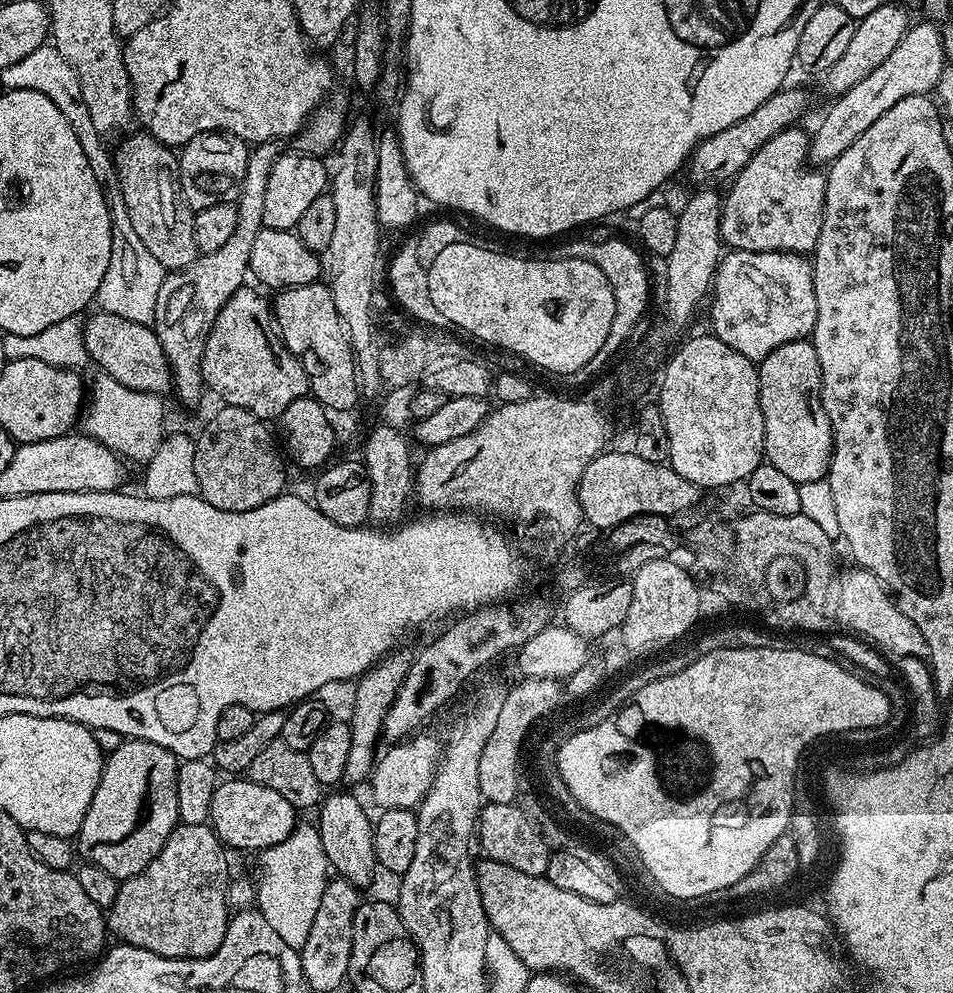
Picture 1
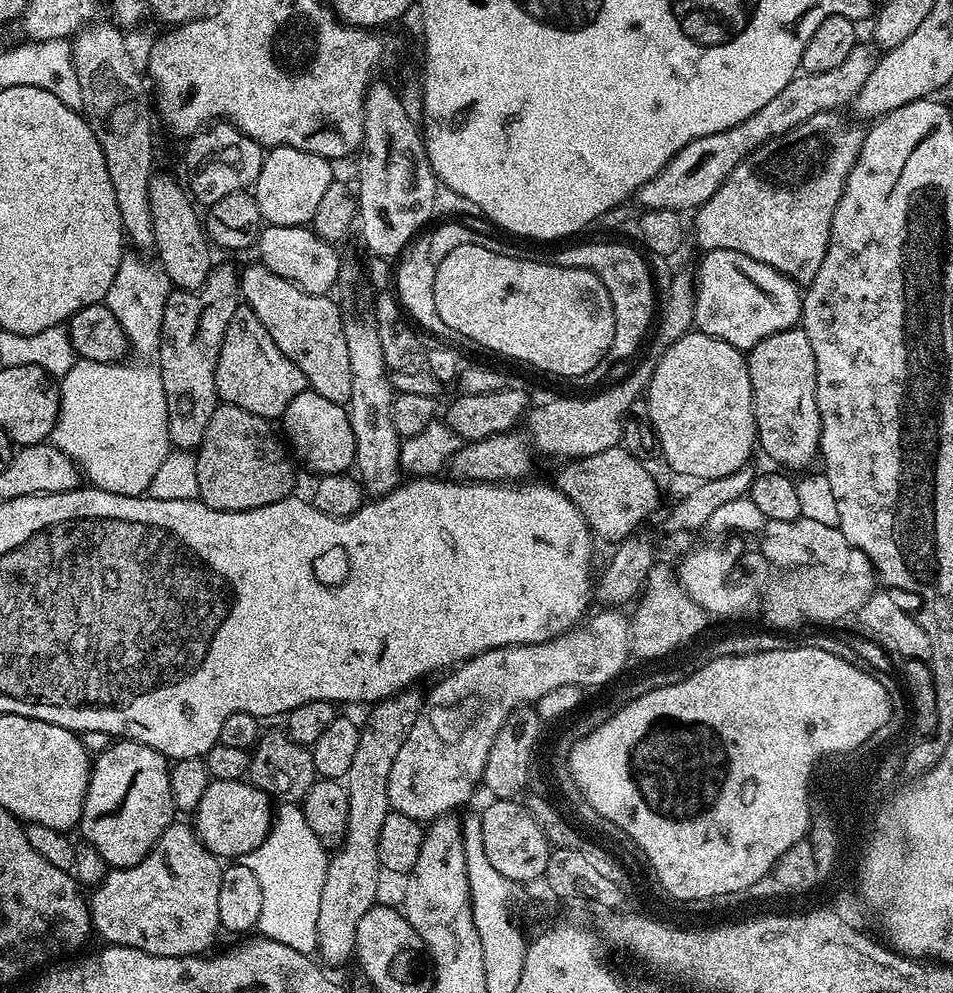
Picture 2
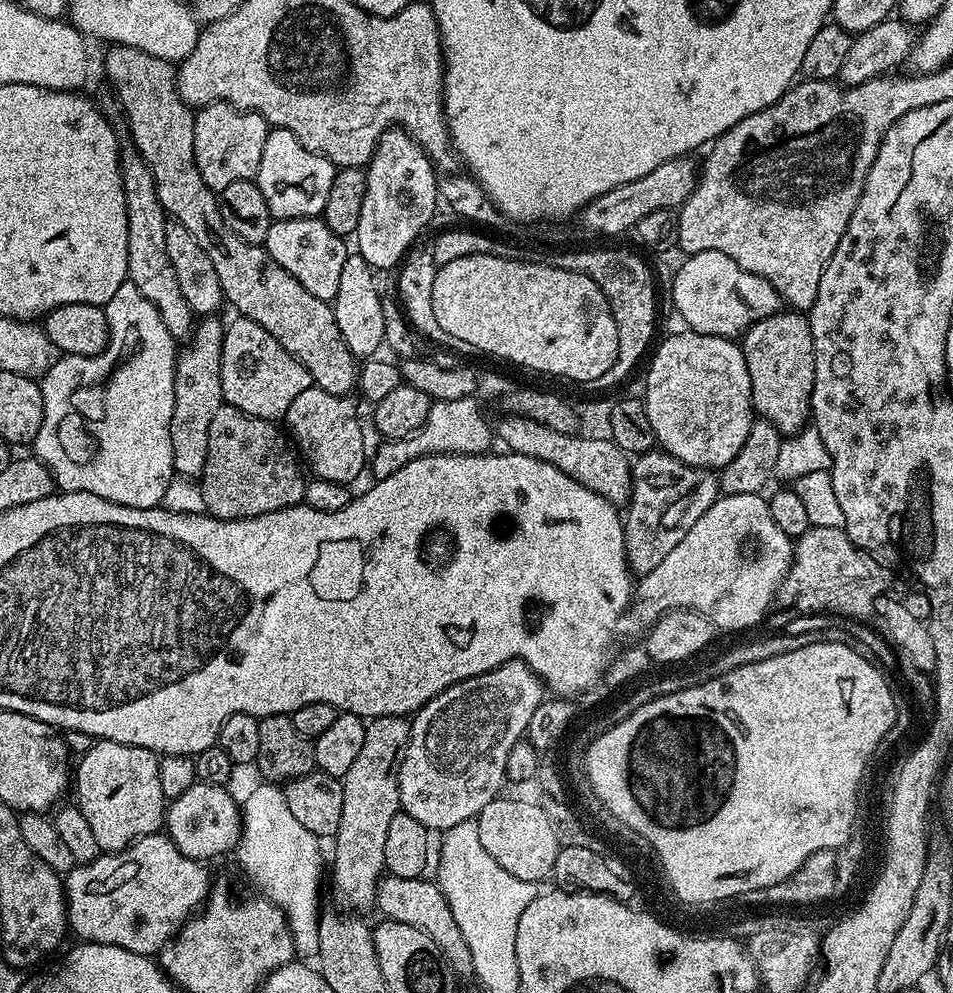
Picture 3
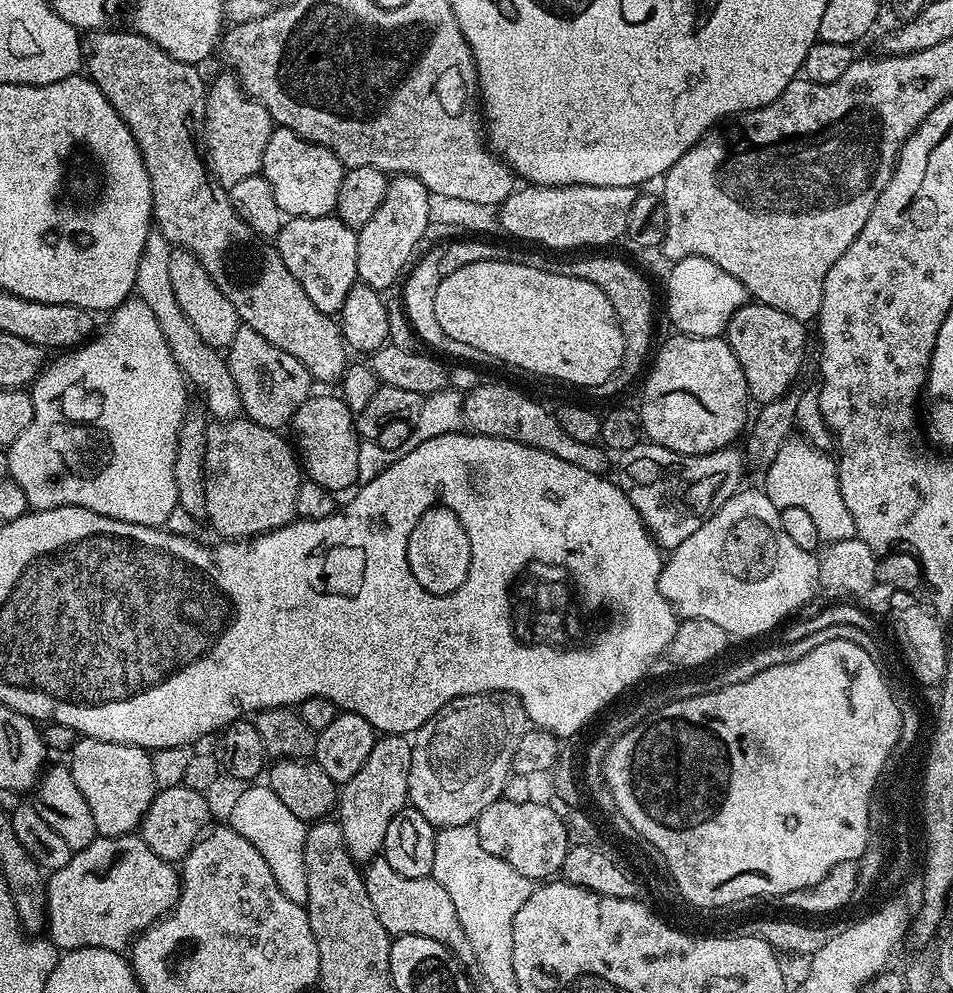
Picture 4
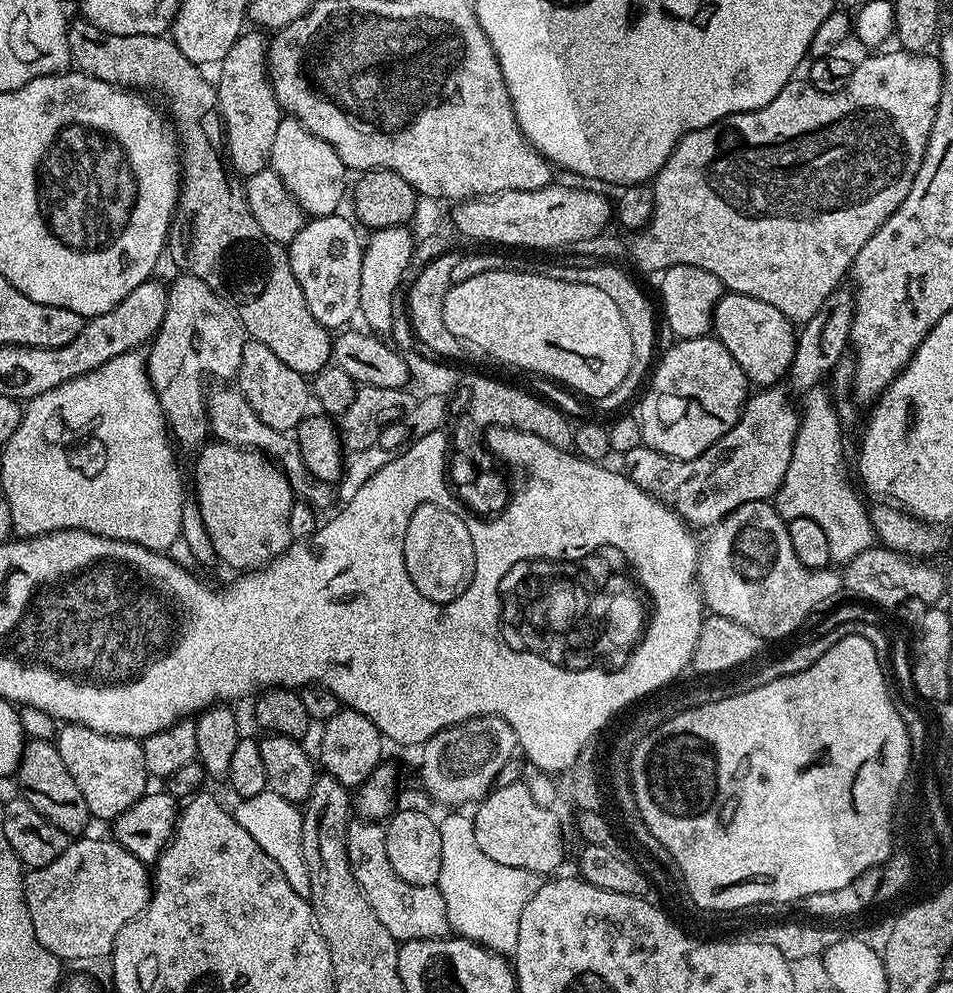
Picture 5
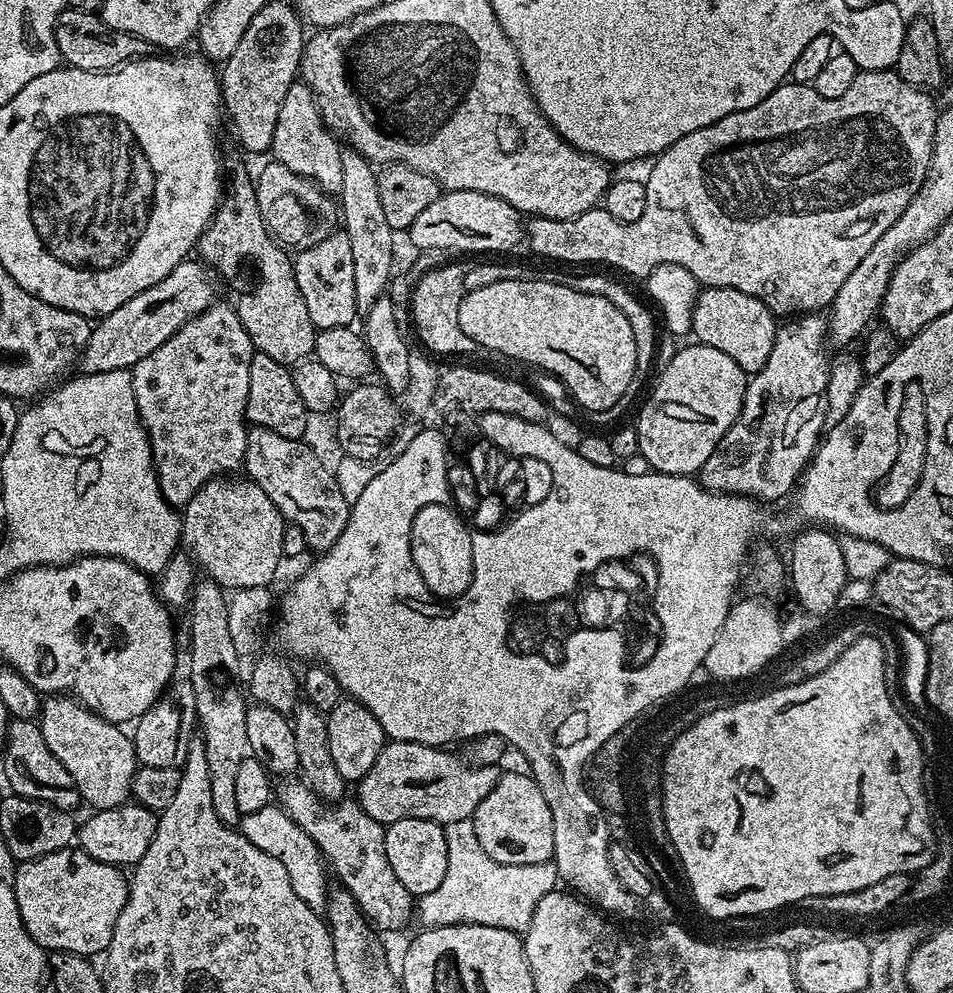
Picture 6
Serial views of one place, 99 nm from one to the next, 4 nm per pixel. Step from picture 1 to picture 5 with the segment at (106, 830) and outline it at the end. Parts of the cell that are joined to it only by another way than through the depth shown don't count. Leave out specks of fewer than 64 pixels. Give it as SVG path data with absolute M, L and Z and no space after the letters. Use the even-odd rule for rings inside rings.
M65 723L57 731L54 741L58 754L62 754L62 762L66 762L66 770L70 770L70 778L82 790L82 798L86 798L89 817L100 820L115 821L134 802L138 802L149 791L150 777L146 770L144 746L139 739L131 736L107 736L101 732L90 730L81 724Z

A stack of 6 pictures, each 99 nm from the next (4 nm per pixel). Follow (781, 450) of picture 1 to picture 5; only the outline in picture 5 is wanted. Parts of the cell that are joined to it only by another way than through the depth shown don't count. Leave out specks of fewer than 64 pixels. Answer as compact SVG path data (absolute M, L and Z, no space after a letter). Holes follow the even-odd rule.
M728 292L721 295L712 312L712 327L715 339L730 350L730 358L742 366L749 385L776 386L789 375L789 368L794 358L797 329L792 321L782 314L782 310L774 310L758 298L750 298L746 294Z

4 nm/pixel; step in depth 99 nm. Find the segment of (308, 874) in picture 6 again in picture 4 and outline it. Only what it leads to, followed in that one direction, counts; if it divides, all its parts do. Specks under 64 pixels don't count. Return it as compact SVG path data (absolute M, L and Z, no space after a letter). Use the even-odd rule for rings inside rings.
M256 782L248 786L242 794L230 815L230 826L262 858L266 858L266 866L270 866L270 874L274 874L274 882L278 882L278 890L290 898L290 902L307 905L308 895L306 894L306 862L304 861L304 843L308 833L305 821L294 818L290 809L263 783Z

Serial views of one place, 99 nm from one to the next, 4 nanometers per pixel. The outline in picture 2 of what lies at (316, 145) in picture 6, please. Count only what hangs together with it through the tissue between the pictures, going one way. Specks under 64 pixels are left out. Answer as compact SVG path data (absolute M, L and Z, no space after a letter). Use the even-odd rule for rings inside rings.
M281 144L278 148L267 149L262 170L254 185L261 221L265 225L274 226L311 225L314 210L318 210L322 193L334 178L332 168L333 165L324 157L294 150L285 144Z

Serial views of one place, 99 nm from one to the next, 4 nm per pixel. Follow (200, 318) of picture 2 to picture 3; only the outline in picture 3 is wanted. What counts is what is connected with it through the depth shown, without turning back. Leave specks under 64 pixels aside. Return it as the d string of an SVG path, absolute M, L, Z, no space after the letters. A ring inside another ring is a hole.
M220 318L201 319L176 357L174 414L170 414L170 450L173 473L180 478L199 478L204 473L206 450L210 446L210 421L214 419L218 406L224 403L220 355L226 324L216 319Z

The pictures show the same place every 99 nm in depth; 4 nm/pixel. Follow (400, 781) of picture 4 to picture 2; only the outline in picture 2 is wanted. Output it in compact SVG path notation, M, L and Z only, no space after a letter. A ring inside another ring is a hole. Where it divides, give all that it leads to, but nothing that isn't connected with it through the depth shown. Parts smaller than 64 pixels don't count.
M405 690L396 692L385 700L377 700L371 705L369 712L372 713L362 720L358 751L354 753L354 762L350 762L346 777L350 814L344 843L329 859L326 882L322 886L322 902L318 902L316 952L325 965L344 964L348 958L350 960L353 957L358 922L362 922L362 914L366 914L366 910L377 907L376 895L380 892L380 876L382 877L378 858L378 834L382 834L382 822L386 822L390 811L390 766L394 766L394 758L398 758L398 750L402 750L402 742L406 742L406 734L414 726L422 709L424 696L416 693L416 690Z

